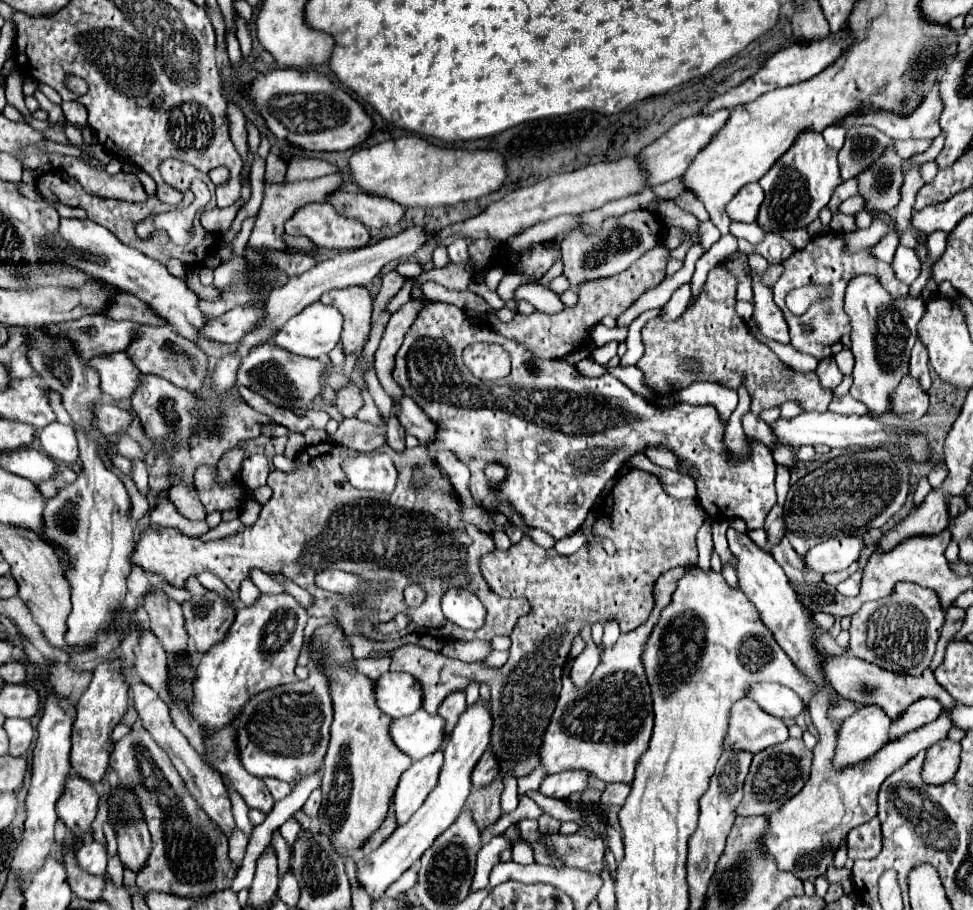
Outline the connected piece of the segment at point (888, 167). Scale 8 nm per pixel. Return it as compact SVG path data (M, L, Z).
M889 148L889 152L885 152L869 170L859 176L859 192L869 208L889 212L897 206L899 188L903 184L903 166L905 160L899 158L893 148Z

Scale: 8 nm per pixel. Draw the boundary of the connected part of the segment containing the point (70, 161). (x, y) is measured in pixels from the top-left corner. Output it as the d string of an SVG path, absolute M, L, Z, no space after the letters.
M55 154L55 168L63 168L69 176L73 176L85 192L101 198L117 198L117 200L127 200L127 202L145 202L147 194L135 174L107 174L107 172L97 172L83 160L71 158L71 156L57 156Z

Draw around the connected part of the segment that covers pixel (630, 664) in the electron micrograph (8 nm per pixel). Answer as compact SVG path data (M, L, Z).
M679 566L659 576L653 590L657 604L643 626L633 632L621 634L615 646L599 644L601 664L595 668L585 688L573 688L569 674L563 676L563 690L557 700L557 708L539 746L539 762L547 770L547 774L583 768L587 772L593 772L603 782L633 780L637 760L645 754L653 730L651 690L641 664L641 652L645 640L653 630L653 624L659 618L661 608L669 604L671 594L683 574L685 568Z

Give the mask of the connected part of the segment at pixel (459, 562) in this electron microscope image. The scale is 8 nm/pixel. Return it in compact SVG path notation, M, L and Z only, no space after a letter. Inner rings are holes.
M323 442L323 444L315 444L315 446L307 446L297 458L295 458L295 464L297 468L293 472L281 472L281 470L273 470L269 474L269 480L267 480L267 486L273 490L271 498L263 504L263 510L259 514L259 520L251 526L251 528L245 528L243 532L239 534L233 534L233 536L227 536L227 538L219 538L219 540L211 540L211 542L201 542L197 538L189 538L189 536L183 536L179 530L175 528L159 528L159 530L145 530L141 534L141 540L139 544L135 546L135 552L133 552L133 562L139 564L143 570L151 570L151 572L157 572L159 576L163 576L167 582L171 582L173 586L181 588L183 582L189 578L189 576L195 576L203 570L219 576L225 586L231 590L231 592L237 592L239 590L239 584L249 578L249 570L251 568L261 568L265 574L285 574L287 578L291 578L295 584L299 584L303 590L307 590L313 600L315 600L315 612L309 612L309 616L315 616L315 618L323 618L323 616L333 616L345 632L349 634L363 634L365 638L369 634L375 634L375 640L395 640L397 636L403 636L401 632L397 634L391 634L391 636L381 636L373 630L373 624L375 622L383 622L383 620L391 620L397 612L403 612L401 610L401 594L403 594L403 588L409 586L409 584L421 584L425 588L425 602L413 610L405 610L407 616L411 618L411 622L407 624L407 628L403 630L405 634L411 634L411 632L427 632L427 628L441 628L445 626L443 630L443 638L459 638L459 640L469 640L469 630L465 628L459 628L459 626L451 626L449 620L443 616L441 612L441 596L445 594L447 588L465 588L469 592L475 592L483 606L487 608L487 622L481 630L473 630L473 634L479 638L479 640L491 640L493 636L497 634L511 634L513 626L517 624L517 620L521 616L525 616L529 612L529 602L527 600L507 600L507 598L501 598L499 594L495 594L487 580L481 576L481 568L479 568L479 562L481 562L481 556L485 556L485 552L493 552L495 550L495 542L493 542L493 536L491 532L485 532L481 530L479 526L473 526L469 522L463 520L463 506L451 486L451 482L447 480L447 490L445 492L433 492L429 488L423 488L423 490L417 490L413 488L413 484L405 484L405 482L399 482L395 492L389 494L387 500L383 502L375 502L375 500L359 500L359 490L353 488L347 478L343 476L343 470L341 470L341 450L343 446L337 446L337 444L329 444L329 442ZM331 568L337 568L337 570L345 570L345 572L357 572L361 574L365 580L387 580L389 582L389 590L381 594L381 616L379 616L379 610L377 610L377 616L371 616L371 612L365 612L365 622L355 626L355 618L357 618L357 612L351 610L339 596L331 594L331 592L325 592L325 590L319 590L315 588L315 570L331 570Z

